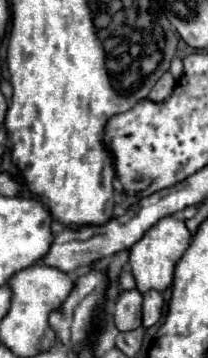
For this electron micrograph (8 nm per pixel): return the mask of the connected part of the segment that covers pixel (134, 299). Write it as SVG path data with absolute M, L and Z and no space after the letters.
M137 289L123 291L113 305L113 319L119 331L133 331L141 327L141 293Z

